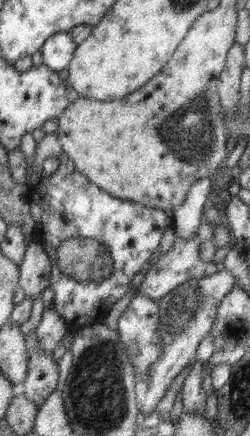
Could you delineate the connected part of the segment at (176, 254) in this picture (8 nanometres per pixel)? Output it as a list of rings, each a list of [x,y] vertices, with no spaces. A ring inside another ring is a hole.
[[[198,234],[191,238],[176,236],[174,245],[164,255],[157,255],[139,286],[139,293],[155,302],[190,279],[198,281],[217,271],[213,263],[202,262]]]

